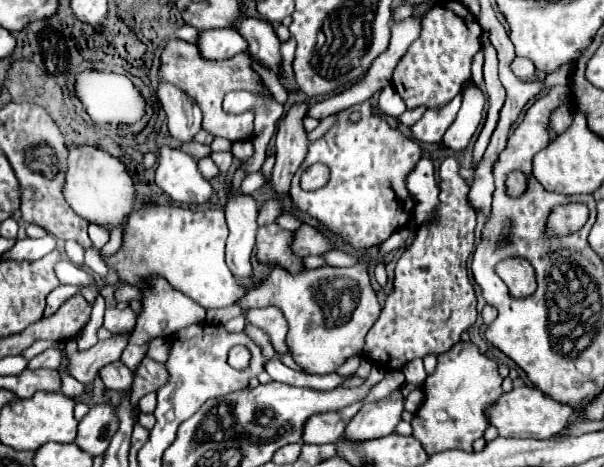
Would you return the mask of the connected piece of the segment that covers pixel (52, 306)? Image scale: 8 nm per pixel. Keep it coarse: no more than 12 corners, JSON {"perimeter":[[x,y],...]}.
{"perimeter":[[58,285],[46,299],[44,315],[52,315],[68,297],[82,293],[74,285]]}

